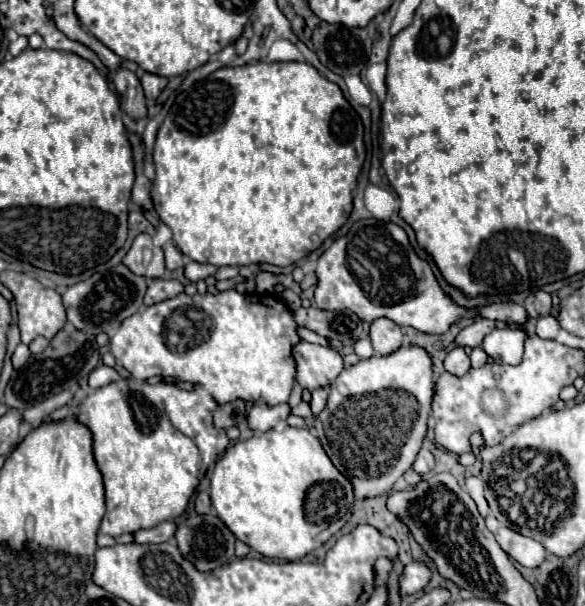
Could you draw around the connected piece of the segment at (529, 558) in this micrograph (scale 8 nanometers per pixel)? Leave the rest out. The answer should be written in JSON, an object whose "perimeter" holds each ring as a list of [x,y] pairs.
{"perimeter":[[[504,526],[498,528],[496,540],[508,552],[510,558],[514,558],[518,564],[522,564],[526,568],[540,566],[546,556],[546,548],[538,540],[522,536],[522,534],[518,534],[510,528],[504,528]]]}

